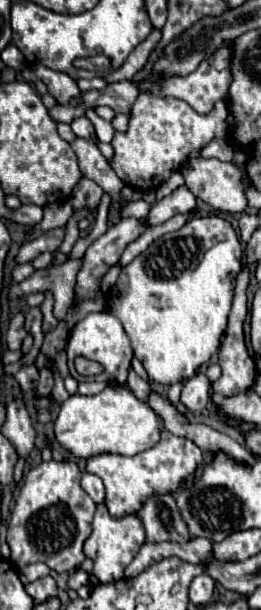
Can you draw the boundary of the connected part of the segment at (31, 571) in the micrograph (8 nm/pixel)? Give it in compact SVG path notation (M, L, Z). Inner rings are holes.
M37 562L37 564L29 564L29 566L21 568L21 570L19 570L19 578L21 578L23 584L29 584L29 582L35 582L35 580L39 580L39 578L43 578L43 576L49 576L49 572L51 572L51 570L47 568L47 564Z

